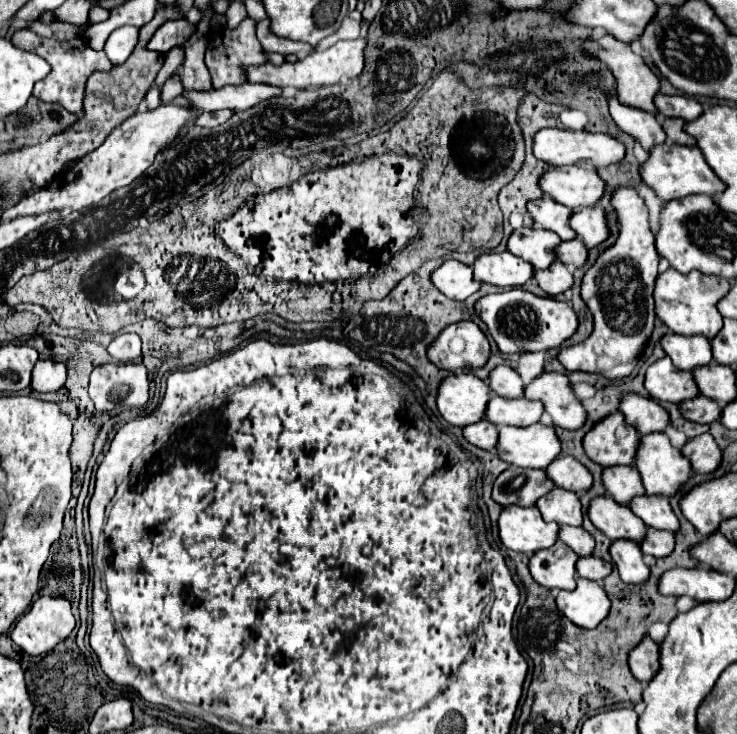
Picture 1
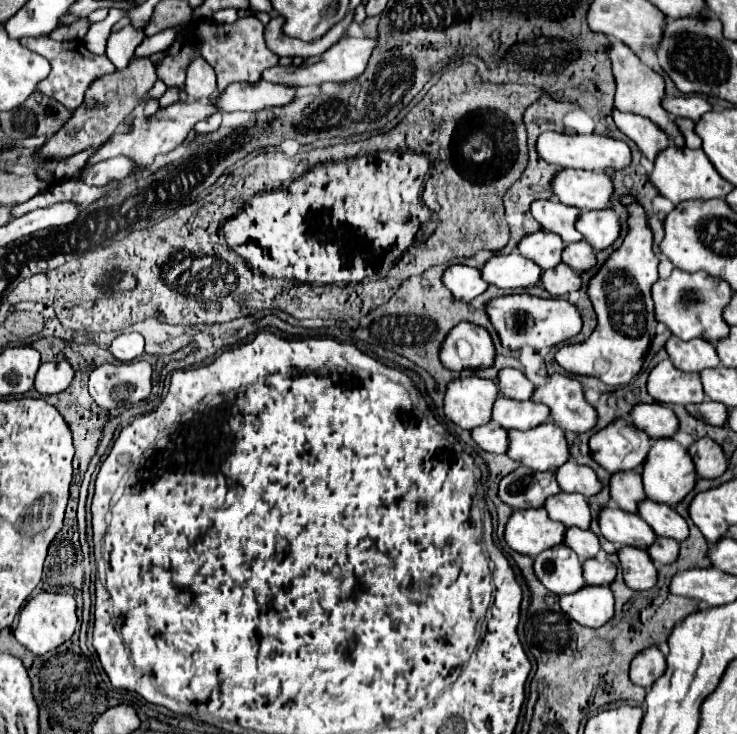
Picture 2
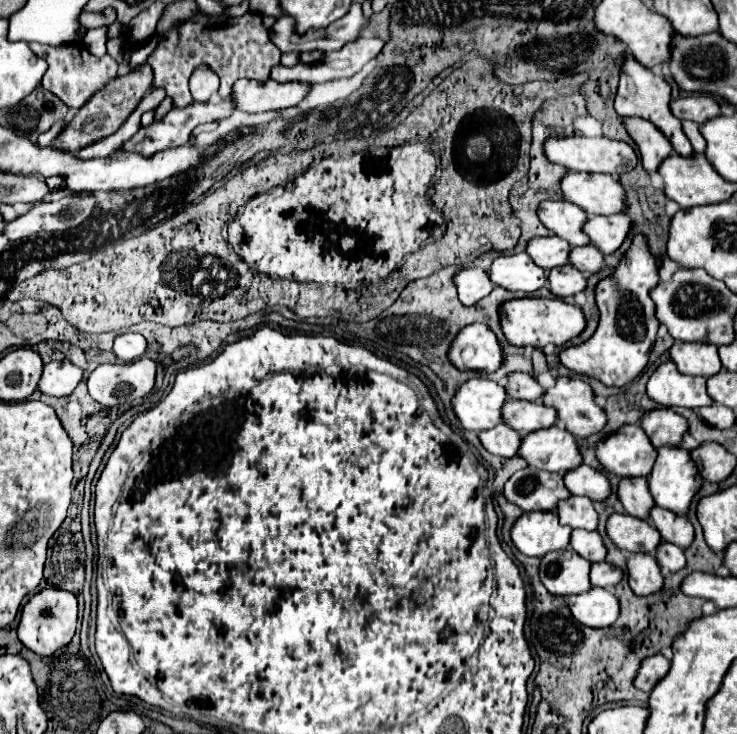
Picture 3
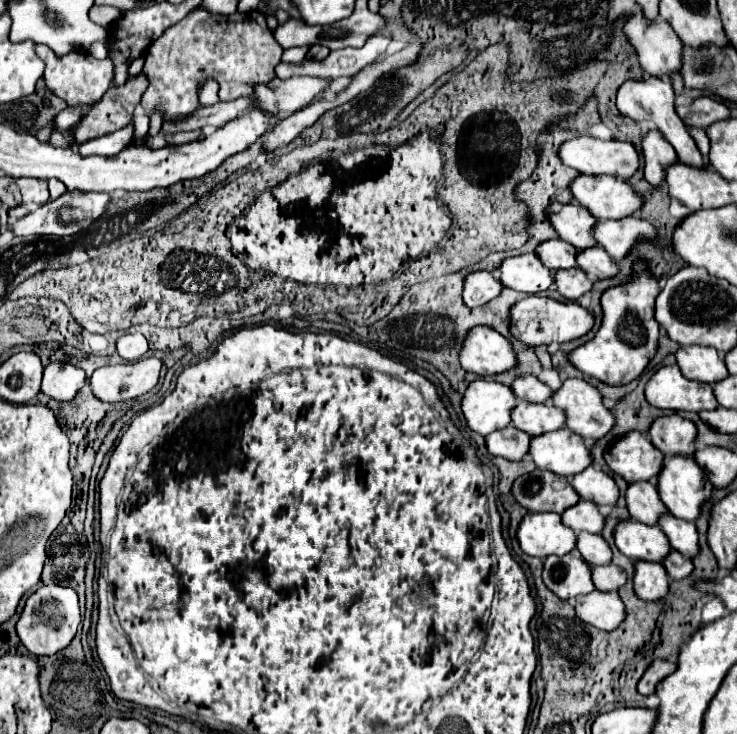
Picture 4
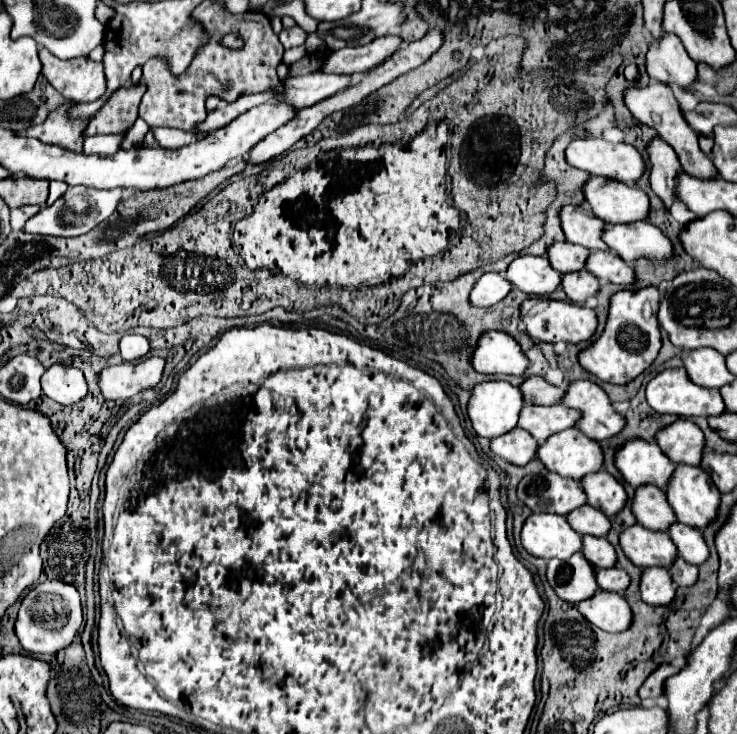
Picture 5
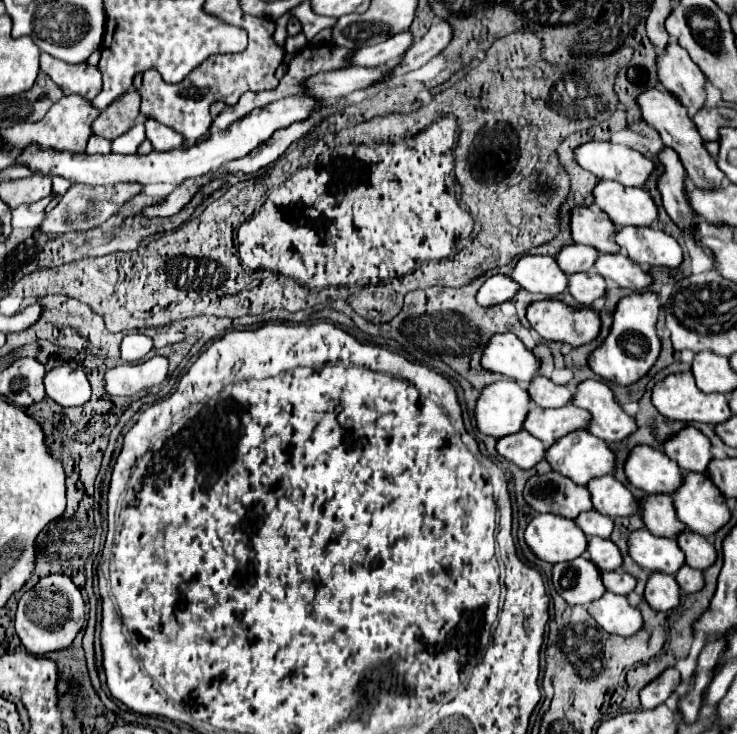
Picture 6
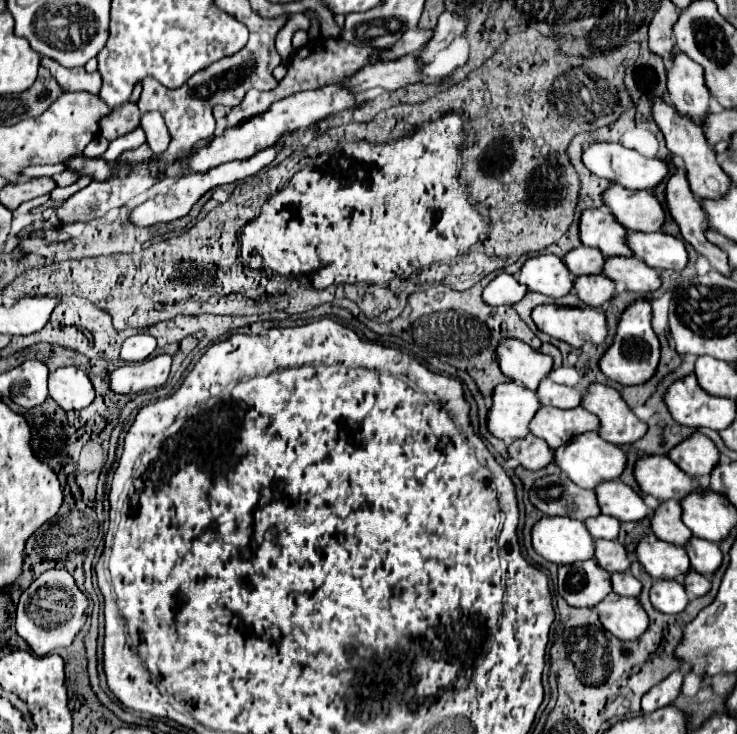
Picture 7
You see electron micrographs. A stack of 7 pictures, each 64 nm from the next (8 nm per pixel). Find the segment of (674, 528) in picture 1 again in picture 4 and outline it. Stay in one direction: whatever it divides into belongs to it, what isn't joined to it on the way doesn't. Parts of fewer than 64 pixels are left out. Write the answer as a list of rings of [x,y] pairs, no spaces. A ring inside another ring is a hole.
[[[662,516],[660,518],[660,528],[668,536],[670,544],[674,550],[678,550],[686,558],[696,558],[698,556],[698,532],[694,524],[688,524],[686,520],[676,520],[674,516]]]

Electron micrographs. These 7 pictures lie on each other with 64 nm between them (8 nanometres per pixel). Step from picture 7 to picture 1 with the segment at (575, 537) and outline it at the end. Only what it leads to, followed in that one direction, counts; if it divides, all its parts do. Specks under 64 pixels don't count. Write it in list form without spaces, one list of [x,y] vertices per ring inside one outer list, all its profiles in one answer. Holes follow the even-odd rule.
[[[504,508],[498,520],[500,540],[506,548],[524,552],[528,556],[538,550],[550,548],[558,540],[560,526],[556,522],[544,522],[538,508]]]

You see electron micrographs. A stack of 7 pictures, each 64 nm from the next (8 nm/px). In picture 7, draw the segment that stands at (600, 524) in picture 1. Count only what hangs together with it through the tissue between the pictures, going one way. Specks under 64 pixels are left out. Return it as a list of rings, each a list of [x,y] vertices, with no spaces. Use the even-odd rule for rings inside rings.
[[[646,536],[644,540],[640,540],[636,556],[654,580],[678,580],[692,570],[690,558],[684,548],[664,544],[664,540],[656,536]]]

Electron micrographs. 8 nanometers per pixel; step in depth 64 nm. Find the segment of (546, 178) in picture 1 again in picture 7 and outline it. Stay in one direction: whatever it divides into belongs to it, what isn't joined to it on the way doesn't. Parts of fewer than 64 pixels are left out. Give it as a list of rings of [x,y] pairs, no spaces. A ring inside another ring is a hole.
[[[612,184],[604,192],[604,202],[630,232],[658,232],[664,226],[666,212],[650,190],[628,190]]]

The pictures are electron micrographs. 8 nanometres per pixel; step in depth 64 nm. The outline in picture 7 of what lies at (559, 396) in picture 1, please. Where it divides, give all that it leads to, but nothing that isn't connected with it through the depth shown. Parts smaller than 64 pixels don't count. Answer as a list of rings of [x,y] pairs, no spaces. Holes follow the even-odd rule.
[[[592,384],[588,394],[584,396],[582,404],[588,412],[596,414],[600,420],[598,434],[616,446],[626,446],[638,442],[646,430],[648,424],[642,422],[626,404],[626,400],[610,386],[604,384]]]

